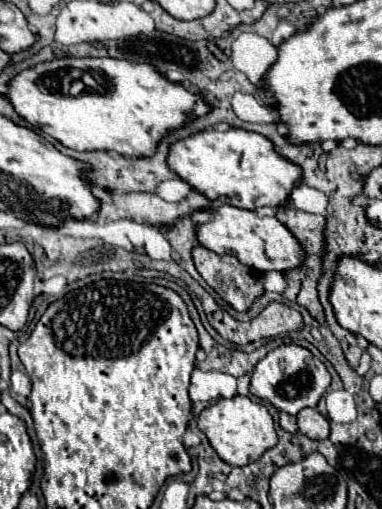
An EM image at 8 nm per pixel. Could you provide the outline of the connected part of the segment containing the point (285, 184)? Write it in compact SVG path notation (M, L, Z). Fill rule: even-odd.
M229 127L225 131L219 129L205 129L195 135L189 135L185 139L179 139L169 145L169 155L167 155L167 167L185 183L191 185L197 193L205 195L209 201L221 201L229 203L241 209L259 209L259 207L277 207L279 203L285 203L291 189L297 185L301 177L301 169L293 165L291 161L279 157L271 145L269 139L265 139L259 133L245 131L245 129L235 129Z

